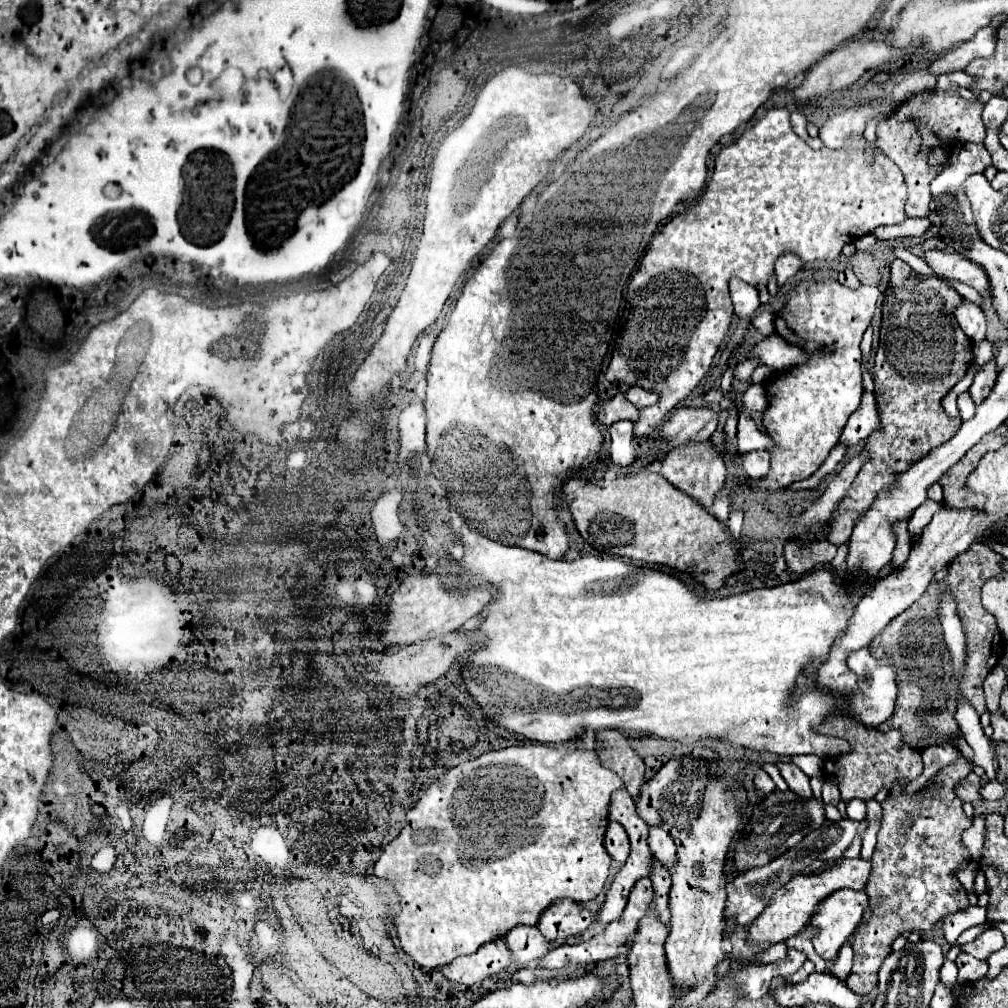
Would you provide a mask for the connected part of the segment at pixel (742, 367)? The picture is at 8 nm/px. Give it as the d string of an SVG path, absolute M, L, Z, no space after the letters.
M743 360L743 362L739 362L737 366L735 366L735 380L743 380L743 382L747 382L749 378L751 378L751 374L753 374L753 370L759 366L761 362L759 360Z

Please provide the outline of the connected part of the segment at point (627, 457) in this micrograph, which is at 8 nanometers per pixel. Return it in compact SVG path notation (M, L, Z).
M619 420L609 428L611 460L619 466L629 466L637 460L637 440L633 434L633 422Z

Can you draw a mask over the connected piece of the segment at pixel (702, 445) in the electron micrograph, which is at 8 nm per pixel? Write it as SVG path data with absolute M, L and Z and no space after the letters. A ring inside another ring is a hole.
M705 440L705 442L687 442L679 448L673 448L667 458L661 462L661 474L677 488L681 488L683 492L687 492L689 496L693 496L695 500L699 500L705 508L709 508L713 504L713 498L717 496L717 492L723 488L729 472L727 472L727 464L721 458L721 452L711 444L713 440Z

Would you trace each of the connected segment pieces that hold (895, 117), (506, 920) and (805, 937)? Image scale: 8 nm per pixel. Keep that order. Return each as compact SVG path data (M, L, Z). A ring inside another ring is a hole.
M951 84L945 90L933 90L933 92L921 92L907 102L899 104L891 116L885 120L879 120L877 124L877 146L881 154L891 158L899 170L905 176L907 184L907 204L905 212L911 218L925 218L929 216L929 202L931 192L929 184L931 180L941 172L939 168L929 166L929 156L935 148L945 146L953 148L959 142L983 142L985 140L985 126L981 120L983 104L981 102L969 102L963 96L959 96L957 86Z
M571 740L571 742L555 746L555 748L545 746L545 744L523 744L523 746L503 748L497 752L487 752L487 754L483 754L475 760L463 762L463 764L451 768L447 774L443 774L437 782L431 784L431 788L423 794L423 798L407 814L405 828L391 844L385 846L381 858L375 862L373 872L375 872L375 876L389 880L401 896L399 912L395 916L395 928L397 928L397 934L401 940L401 948L407 954L411 954L417 964L429 966L429 968L451 964L459 956L475 954L479 950L479 946L483 946L485 942L503 938L511 928L515 928L519 924L537 926L541 912L557 900L569 898L573 902L587 902L587 900L593 900L603 890L605 878L609 872L609 862L611 862L611 856L607 854L607 850L603 846L603 836L605 836L605 830L609 824L611 794L615 790L625 788L625 784L617 776L617 772L613 772L611 768L607 768L601 762L597 748L587 750L581 746L583 746L581 740Z
M809 926L809 928L805 928L803 932L799 932L795 938L789 938L789 940L787 940L787 946L803 952L803 954L807 956L807 960L811 960L811 962L815 964L815 970L817 970L817 972L823 972L823 970L825 970L825 960L823 960L823 958L815 952L815 948L813 948L813 938L815 938L817 934L819 934L819 930L813 928L813 926Z

